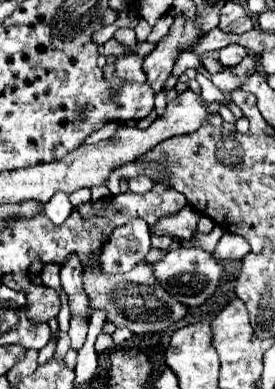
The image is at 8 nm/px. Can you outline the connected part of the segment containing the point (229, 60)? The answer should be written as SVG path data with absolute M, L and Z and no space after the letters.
M228 44L226 48L220 48L218 50L218 60L222 66L234 66L238 64L244 56L248 54L248 50L240 44Z

